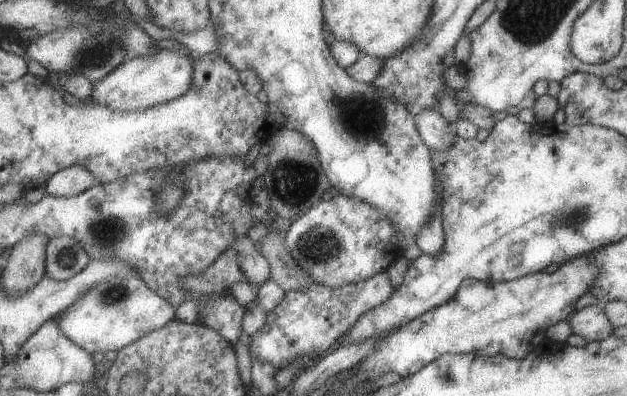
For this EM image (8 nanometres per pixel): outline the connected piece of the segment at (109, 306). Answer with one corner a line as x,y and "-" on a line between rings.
116,276
93,285
55,320
62,331
91,354
119,352
153,331
166,327
177,317
177,309
140,276

